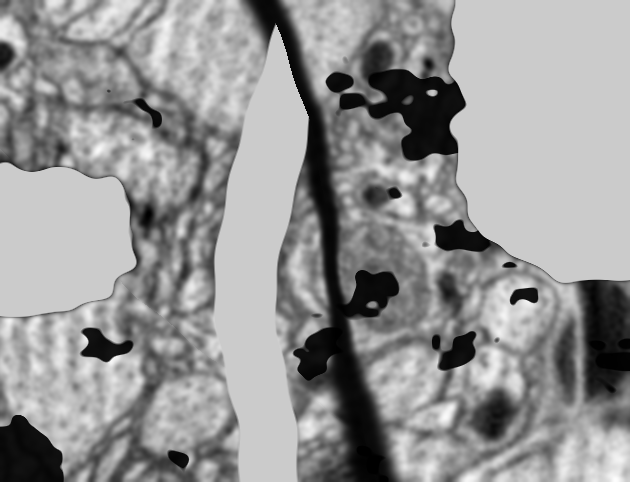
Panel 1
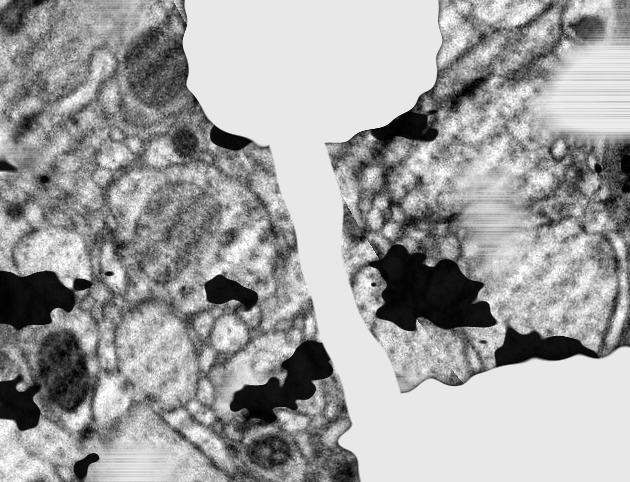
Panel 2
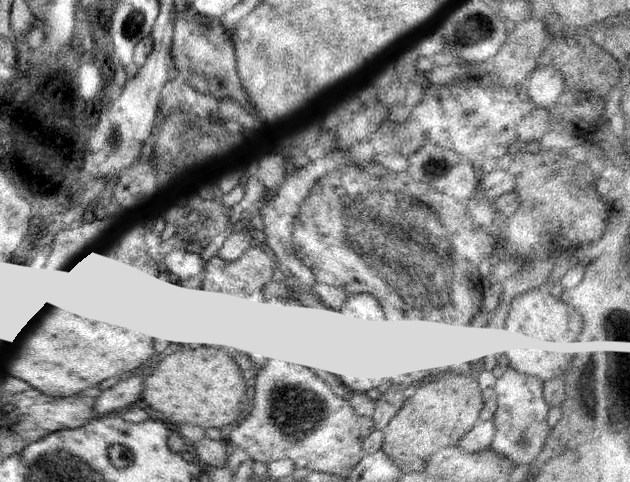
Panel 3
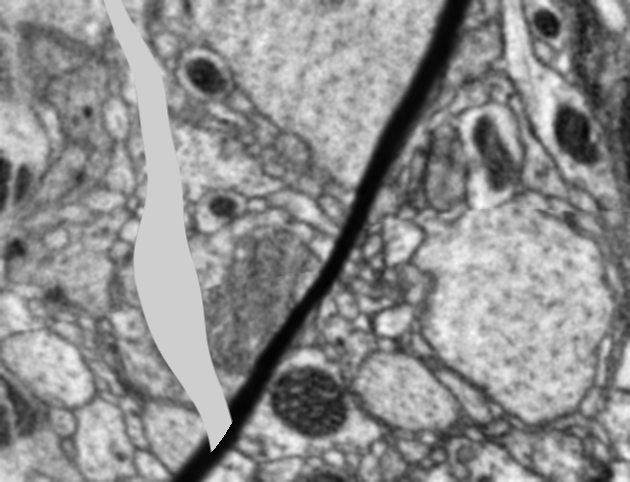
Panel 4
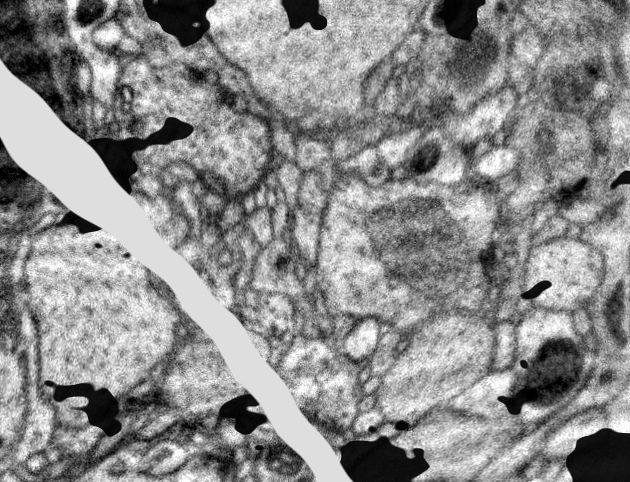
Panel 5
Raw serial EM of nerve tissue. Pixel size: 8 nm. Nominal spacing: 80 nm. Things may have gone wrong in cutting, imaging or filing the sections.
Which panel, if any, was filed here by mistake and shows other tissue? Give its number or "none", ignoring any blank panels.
none

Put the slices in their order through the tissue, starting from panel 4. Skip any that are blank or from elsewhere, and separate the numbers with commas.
4, 3, 1, 5, 2

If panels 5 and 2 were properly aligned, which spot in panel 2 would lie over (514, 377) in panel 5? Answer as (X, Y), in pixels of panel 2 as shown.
(95, 372)

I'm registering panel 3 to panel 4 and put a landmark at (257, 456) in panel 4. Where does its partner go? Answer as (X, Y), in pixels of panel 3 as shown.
(340, 468)

